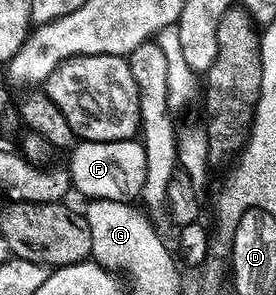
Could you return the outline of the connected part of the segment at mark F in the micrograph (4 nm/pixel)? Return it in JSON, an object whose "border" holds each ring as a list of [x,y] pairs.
{"border":[[[118,139],[108,143],[79,141],[74,144],[71,153],[71,187],[87,195],[88,200],[108,199],[130,203],[140,198],[146,181],[145,149],[142,142],[135,139]]]}

